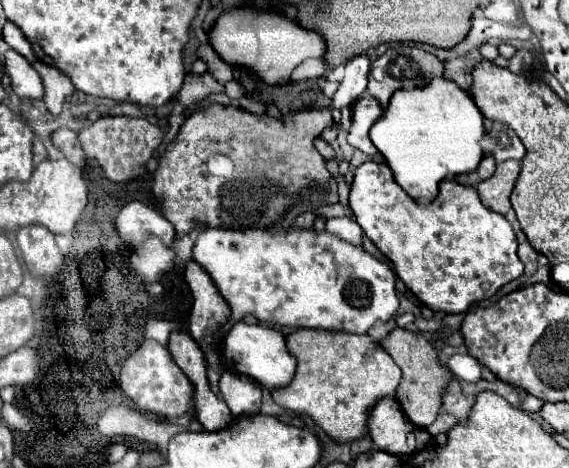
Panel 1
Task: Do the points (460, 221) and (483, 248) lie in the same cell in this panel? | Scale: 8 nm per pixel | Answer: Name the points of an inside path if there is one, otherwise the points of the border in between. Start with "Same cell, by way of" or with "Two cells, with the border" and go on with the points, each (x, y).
Same cell, by way of (469, 237)

